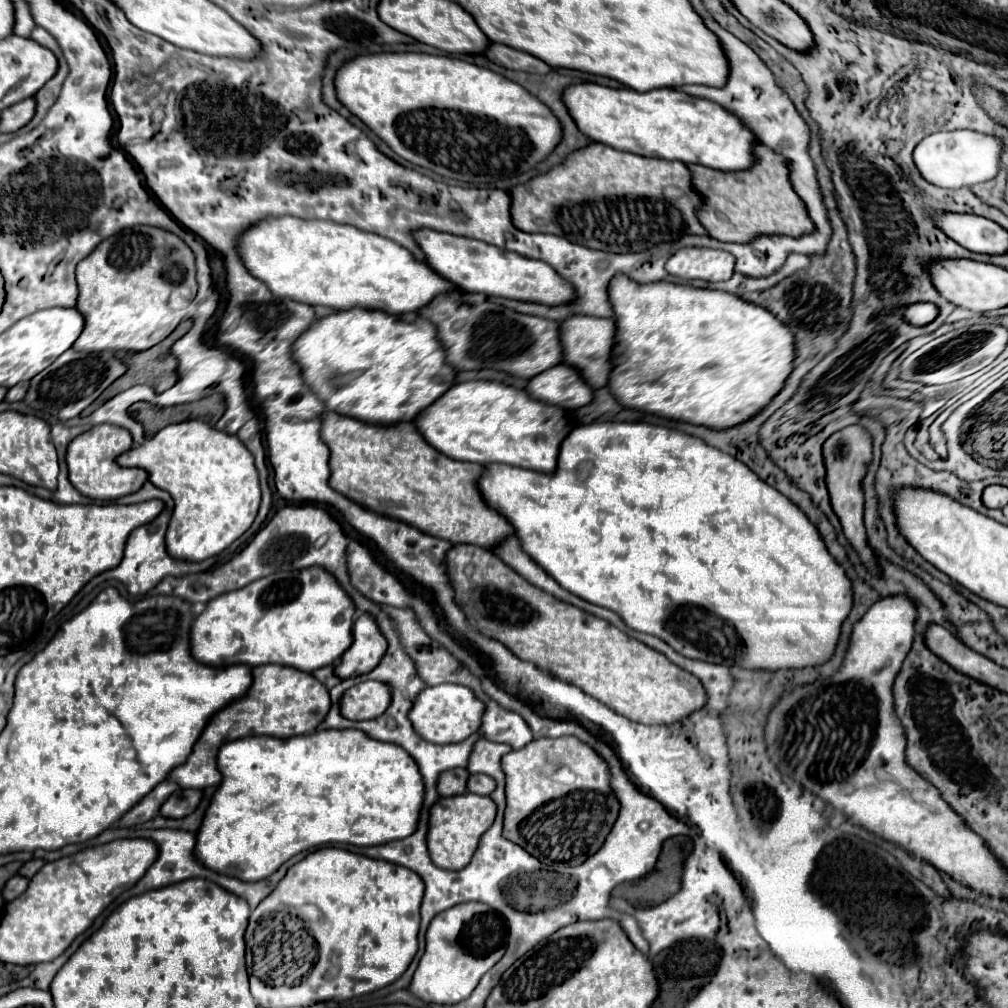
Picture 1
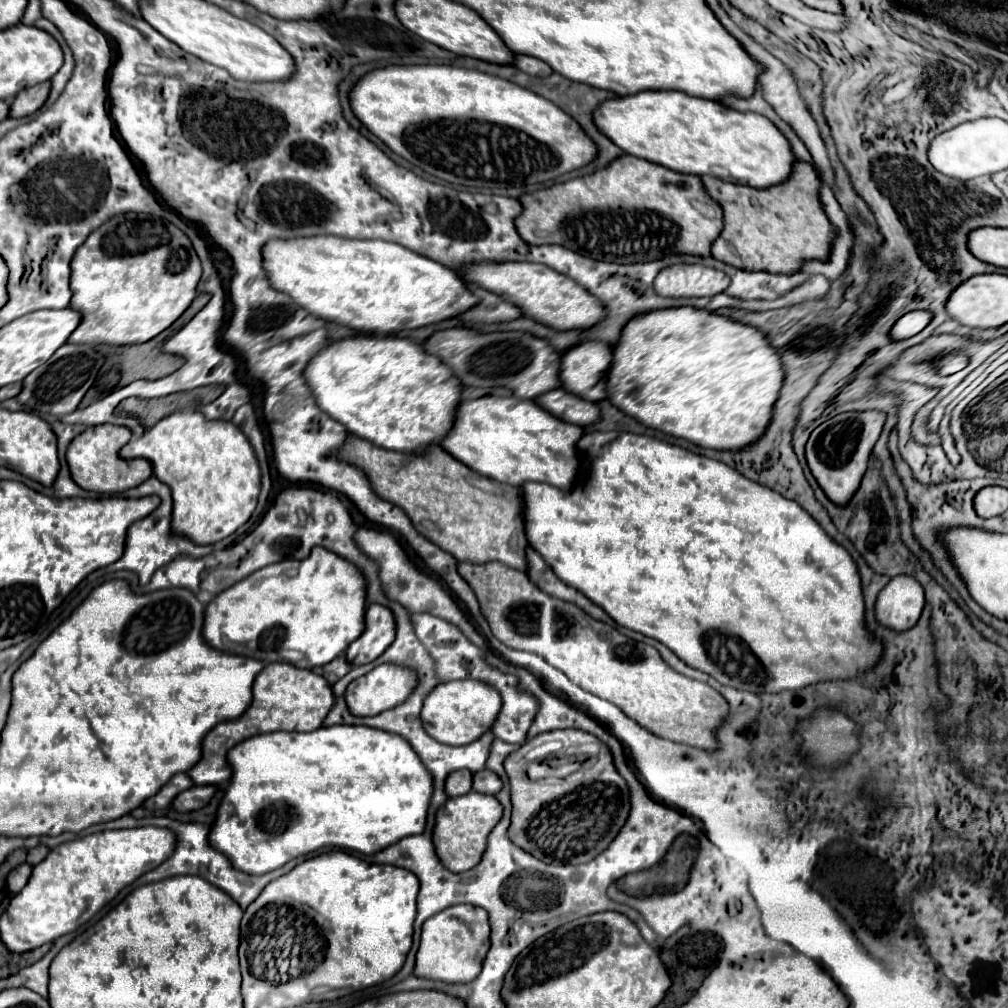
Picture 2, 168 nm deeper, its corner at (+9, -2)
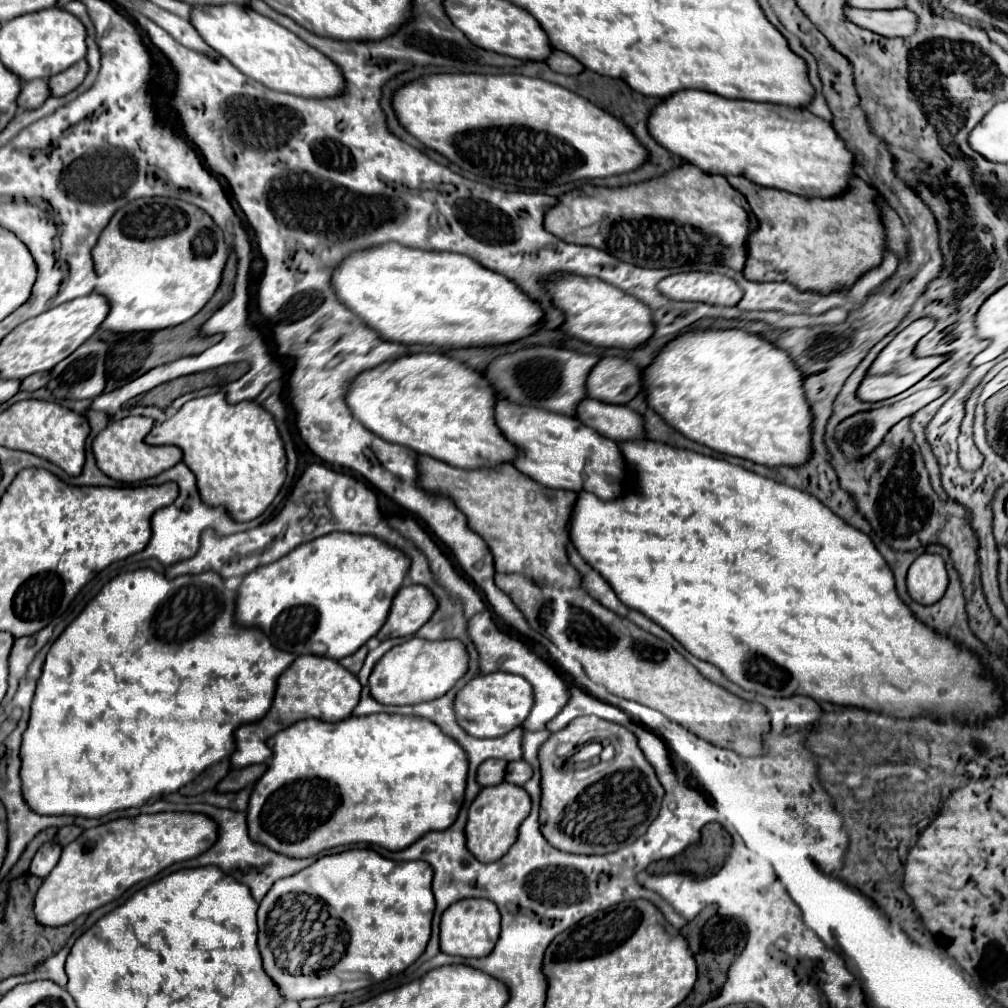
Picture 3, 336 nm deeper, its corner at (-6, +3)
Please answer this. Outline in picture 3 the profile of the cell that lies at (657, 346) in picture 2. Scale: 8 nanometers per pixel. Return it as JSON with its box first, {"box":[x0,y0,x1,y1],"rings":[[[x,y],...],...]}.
{"box":[644,329,812,467],"rings":[[[726,329],[726,331],[690,331],[684,333],[680,337],[676,337],[674,341],[670,341],[660,355],[654,359],[654,363],[644,371],[644,389],[648,393],[648,405],[676,431],[680,431],[684,437],[706,445],[714,451],[720,451],[724,455],[732,455],[732,457],[740,457],[740,459],[748,459],[752,463],[758,465],[766,465],[766,467],[780,467],[780,465],[788,465],[788,467],[800,467],[804,465],[810,457],[812,457],[812,409],[808,407],[804,389],[802,389],[802,373],[800,369],[792,363],[790,355],[786,355],[784,351],[780,351],[778,347],[774,347],[772,343],[758,339],[756,335],[748,335],[744,331],[738,329]]]}

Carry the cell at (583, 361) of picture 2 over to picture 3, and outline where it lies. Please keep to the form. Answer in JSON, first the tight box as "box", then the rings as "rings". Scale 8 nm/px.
{"box":[586,357,642,405],"rings":[[[604,357],[590,371],[586,389],[588,397],[596,401],[626,405],[642,389],[642,371],[632,361],[618,357]]]}

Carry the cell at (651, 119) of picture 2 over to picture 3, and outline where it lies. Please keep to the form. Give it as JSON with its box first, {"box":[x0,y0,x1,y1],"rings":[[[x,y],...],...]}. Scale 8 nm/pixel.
{"box":[648,89,856,199],"rings":[[[688,89],[674,93],[664,103],[660,103],[656,111],[652,111],[648,129],[660,145],[688,159],[692,165],[704,169],[706,173],[718,173],[724,177],[742,175],[758,185],[792,191],[796,195],[830,199],[832,195],[840,195],[840,191],[844,191],[844,179],[856,177],[854,173],[856,157],[846,147],[844,139],[836,133],[832,123],[808,113],[806,109],[774,105],[774,103],[724,99],[714,93]]]}

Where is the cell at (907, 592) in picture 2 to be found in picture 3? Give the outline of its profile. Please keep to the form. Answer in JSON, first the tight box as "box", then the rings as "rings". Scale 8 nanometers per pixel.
{"box":[908,553,948,605],"rings":[[[920,553],[908,571],[908,593],[922,605],[936,603],[948,587],[946,563],[940,555]]]}

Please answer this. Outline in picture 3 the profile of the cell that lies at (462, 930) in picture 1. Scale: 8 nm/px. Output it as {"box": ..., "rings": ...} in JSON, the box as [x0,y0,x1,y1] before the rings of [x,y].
{"box":[440,899,500,957],"rings":[[[460,899],[452,903],[440,921],[440,949],[448,955],[484,957],[488,955],[500,935],[500,913],[496,903],[488,899]]]}

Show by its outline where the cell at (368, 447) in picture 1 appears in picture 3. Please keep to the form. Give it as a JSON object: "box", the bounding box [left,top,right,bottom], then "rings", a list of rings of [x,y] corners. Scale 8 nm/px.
{"box":[418,455,582,589],"rings":[[[422,455],[418,459],[418,467],[422,487],[434,493],[438,491],[438,495],[448,495],[468,517],[470,529],[488,543],[498,573],[518,573],[524,577],[532,577],[534,583],[546,587],[554,585],[582,589],[582,577],[570,565],[566,553],[566,545],[570,541],[568,527],[578,497],[576,493],[544,487],[518,471],[514,465],[464,471],[434,457]]]}

